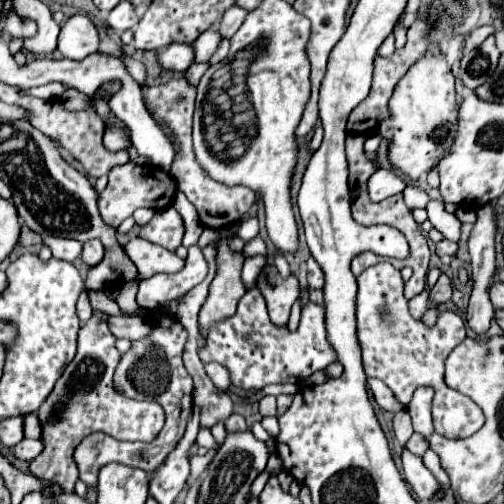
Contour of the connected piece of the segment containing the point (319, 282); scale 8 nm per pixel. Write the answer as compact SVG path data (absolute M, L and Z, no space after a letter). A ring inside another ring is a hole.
M308 258L308 286L314 290L320 290L324 286L324 272L314 258Z

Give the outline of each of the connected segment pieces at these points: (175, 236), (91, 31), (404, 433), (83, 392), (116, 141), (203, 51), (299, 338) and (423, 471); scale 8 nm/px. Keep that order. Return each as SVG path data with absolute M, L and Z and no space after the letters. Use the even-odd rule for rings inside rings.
M174 206L156 212L154 218L148 224L144 224L138 232L138 238L164 246L170 252L174 252L182 244L182 236L184 236L184 222Z
M76 14L62 24L58 36L58 52L64 58L82 60L98 50L98 42L100 38L94 22L84 14Z
M400 410L396 416L394 416L394 434L398 438L400 444L406 444L406 440L412 436L412 422L410 422L410 416L406 410Z
M96 312L82 328L78 336L78 354L64 368L50 396L42 402L36 416L42 426L44 450L38 458L30 462L30 472L38 480L58 482L66 494L74 492L74 482L78 480L78 466L74 462L76 446L94 432L104 432L116 440L140 440L152 442L164 426L164 410L156 402L130 400L118 390L114 390L112 376L120 362L120 352L116 350L116 338L108 330L104 312Z
M114 112L108 114L106 120L106 130L104 130L104 146L110 152L118 152L118 150L126 150L130 148L130 138L128 138L128 128L126 124L114 116Z
M210 28L210 30L206 30L204 34L200 34L190 46L194 46L194 64L198 64L198 62L208 62L210 60L210 56L214 54L214 50L218 48L218 44L220 44L220 40L222 40L222 36L218 34L218 30L214 28Z
M258 288L248 290L240 300L234 316L224 318L210 326L206 344L200 346L200 360L204 364L218 362L230 372L230 382L242 390L260 390L268 384L284 382L302 382L318 370L324 370L336 360L336 352L326 340L324 328L324 306L312 306L308 302L302 308L300 324L294 332L288 326L276 326L268 318L266 302Z
M408 450L402 452L402 464L404 464L404 478L416 492L420 500L430 500L440 492L438 480L432 476L432 472L422 464L422 458L416 454L410 454Z

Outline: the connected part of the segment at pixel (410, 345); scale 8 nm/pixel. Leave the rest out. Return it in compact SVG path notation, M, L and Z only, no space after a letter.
M390 262L374 264L358 276L356 316L366 376L382 380L402 406L408 406L416 388L444 382L444 360L466 338L466 326L460 314L440 312L438 322L428 328L408 314L406 302L404 280L400 270L396 270Z

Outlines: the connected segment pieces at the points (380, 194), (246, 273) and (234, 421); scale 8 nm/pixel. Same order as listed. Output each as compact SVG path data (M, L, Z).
M376 170L372 174L372 178L368 180L368 192L370 192L370 200L372 202L380 202L392 194L398 194L406 188L406 184L402 182L400 176L396 176L392 170Z
M254 256L254 258L248 258L244 262L244 268L242 268L242 280L246 282L248 288L252 288L256 284L256 278L260 274L260 270L264 268L266 264L266 258L264 256Z
M232 414L230 418L226 418L226 432L244 432L248 430L248 424L246 420L240 416L240 414Z

